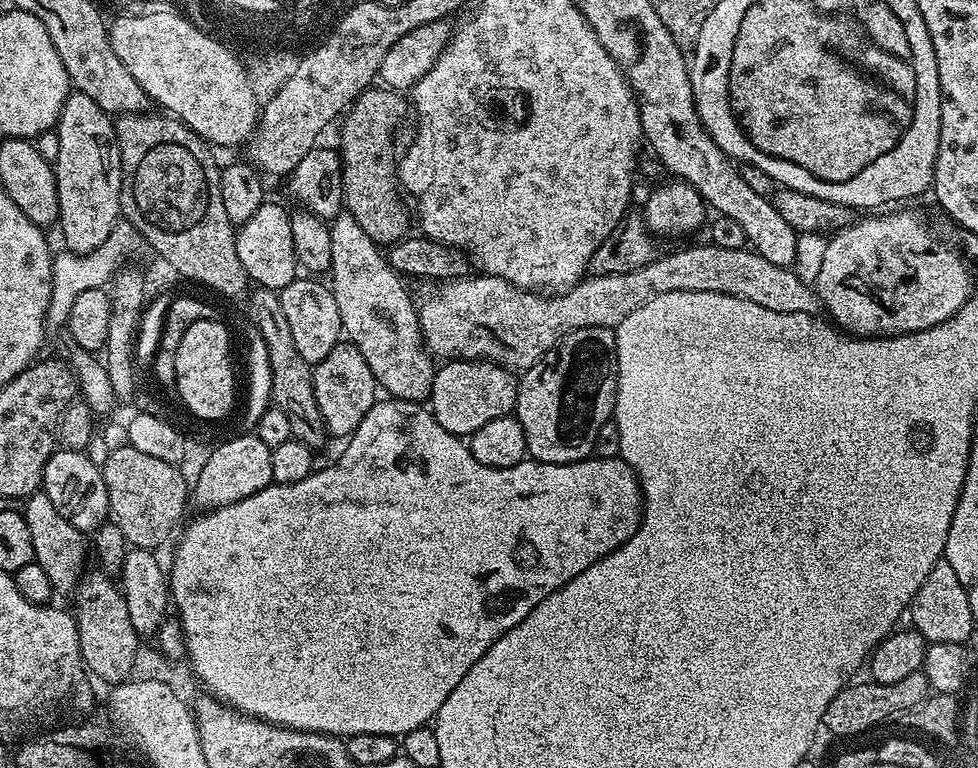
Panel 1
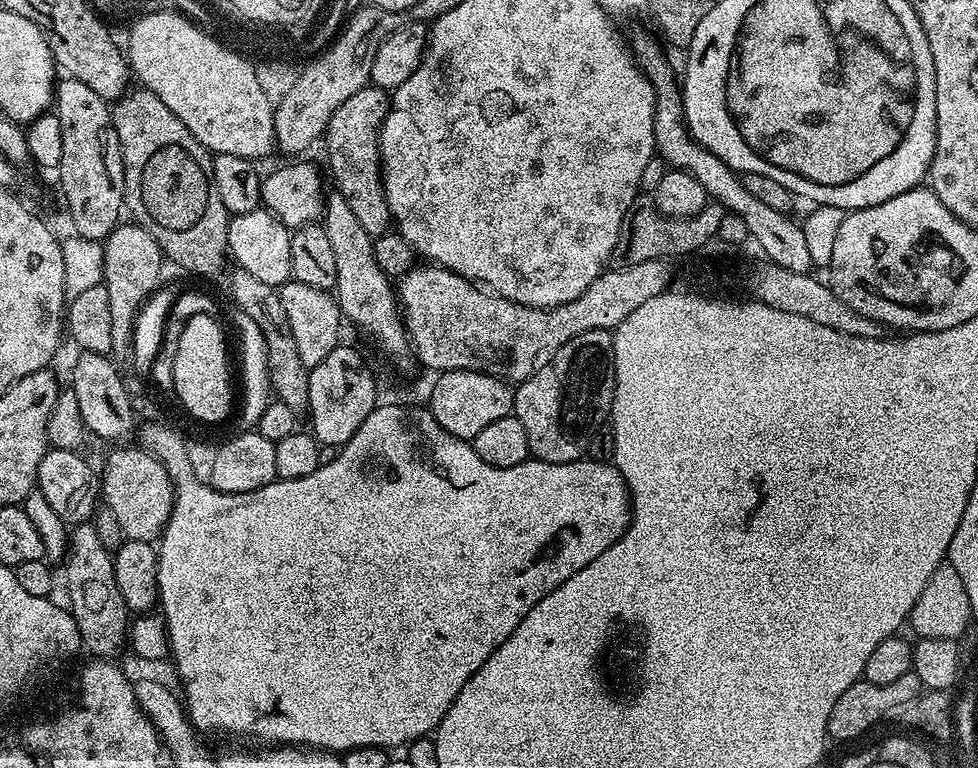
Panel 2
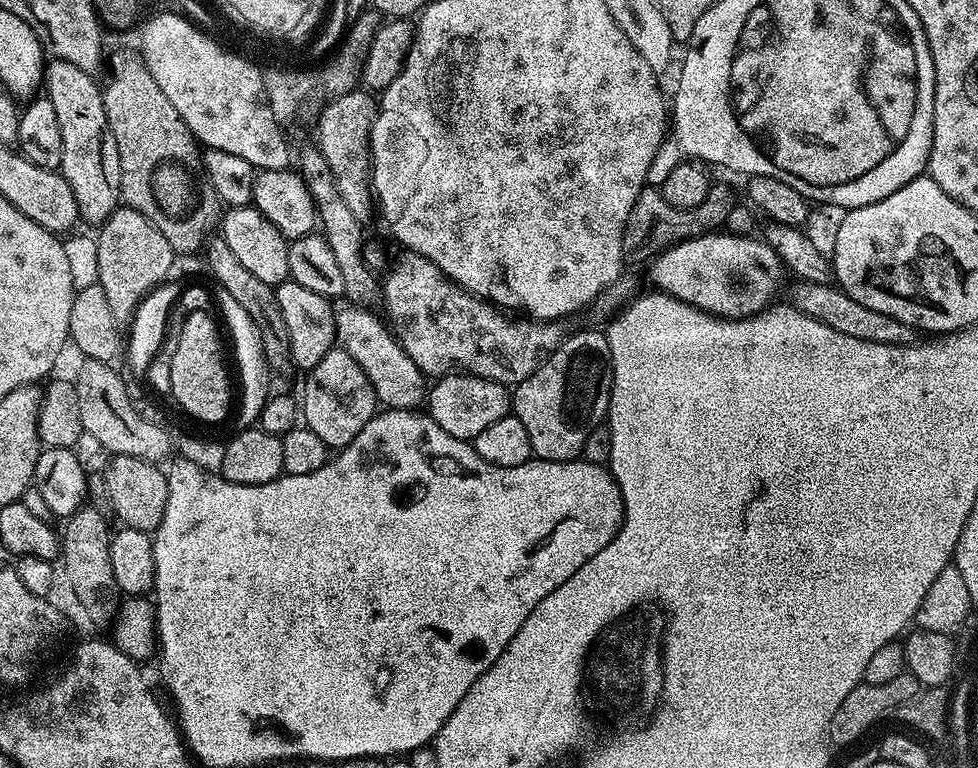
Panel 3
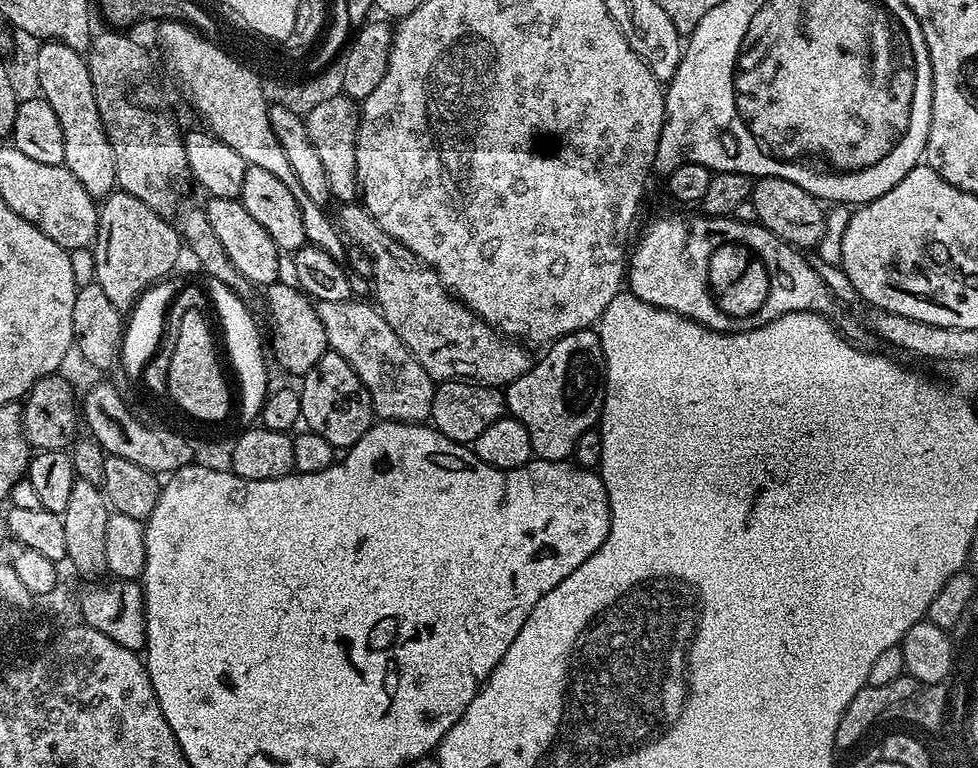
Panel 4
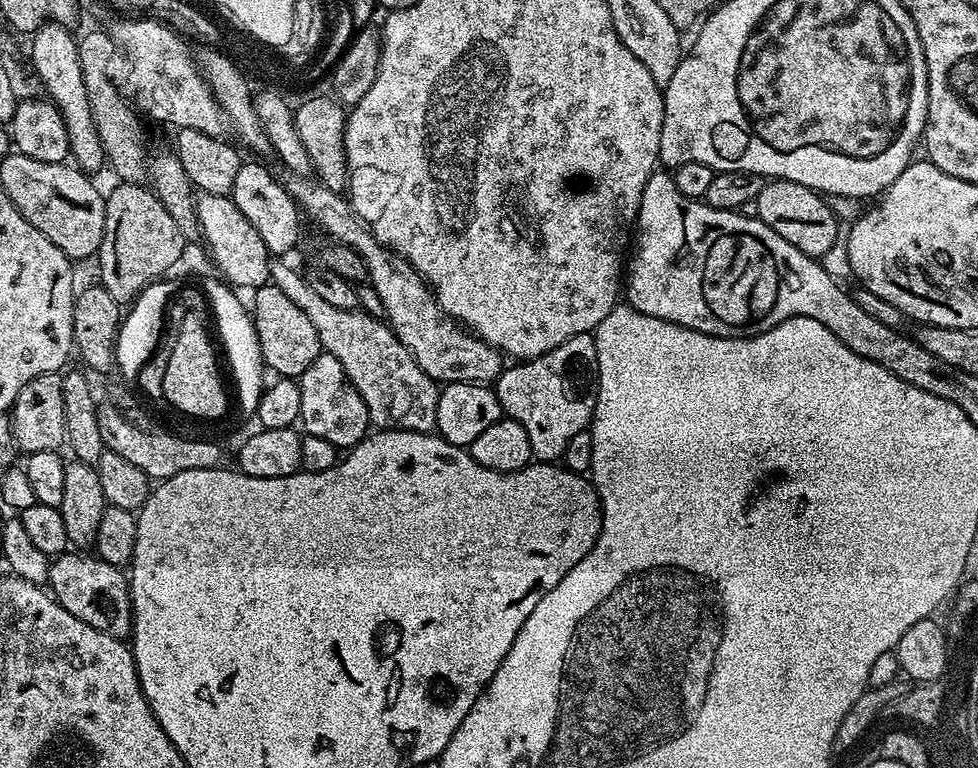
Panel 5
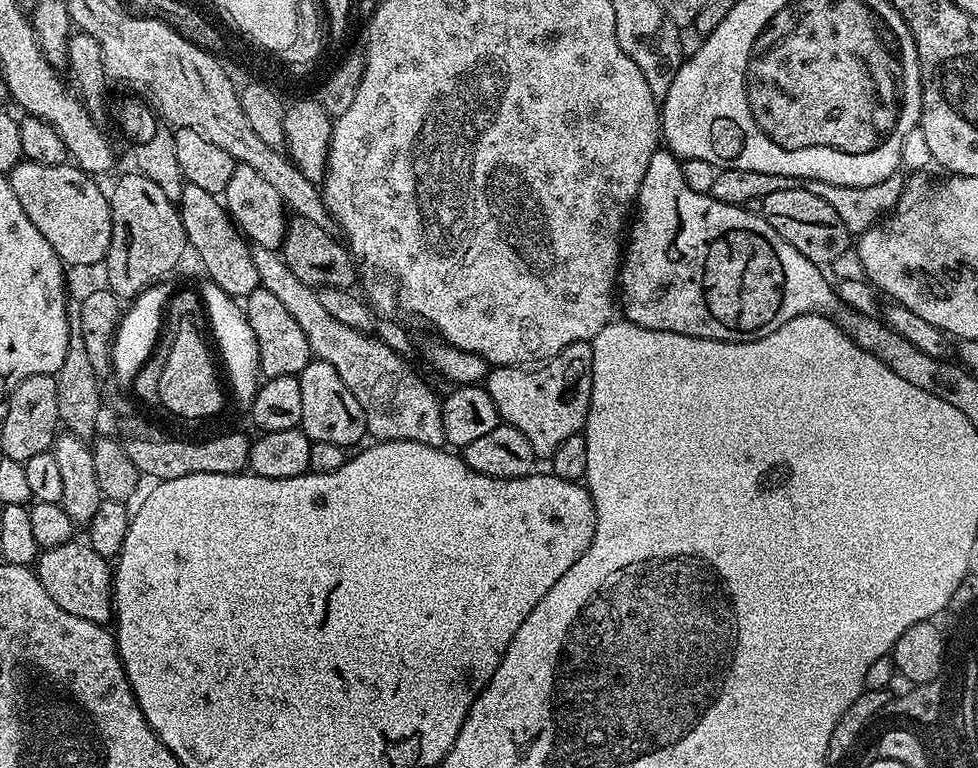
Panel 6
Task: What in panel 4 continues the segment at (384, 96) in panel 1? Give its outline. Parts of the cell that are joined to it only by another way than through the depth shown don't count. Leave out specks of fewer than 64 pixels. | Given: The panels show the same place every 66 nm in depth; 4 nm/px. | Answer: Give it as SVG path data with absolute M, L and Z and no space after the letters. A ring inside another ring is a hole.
M344 94L329 95L328 100L318 102L306 112L306 123L310 142L314 142L314 150L318 150L318 158L326 169L328 191L333 201L350 204L357 199L356 182L356 131L360 125L360 110L357 101Z

